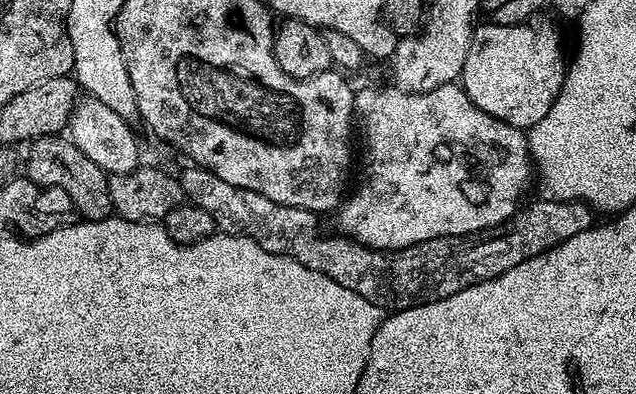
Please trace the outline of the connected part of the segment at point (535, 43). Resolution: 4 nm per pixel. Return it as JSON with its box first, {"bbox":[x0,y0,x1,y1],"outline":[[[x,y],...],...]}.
{"bbox":[461,20,568,131],"outline":[[[539,20],[523,25],[476,24],[461,78],[463,90],[481,111],[524,131],[530,131],[549,115],[568,67],[558,31],[549,22]]]}

